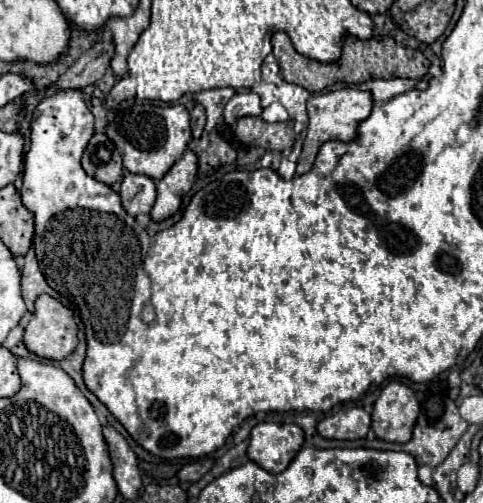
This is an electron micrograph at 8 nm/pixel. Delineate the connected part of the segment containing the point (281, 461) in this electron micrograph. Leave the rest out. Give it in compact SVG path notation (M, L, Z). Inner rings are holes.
M259 423L251 429L247 457L269 473L281 473L303 445L303 431L295 423Z

